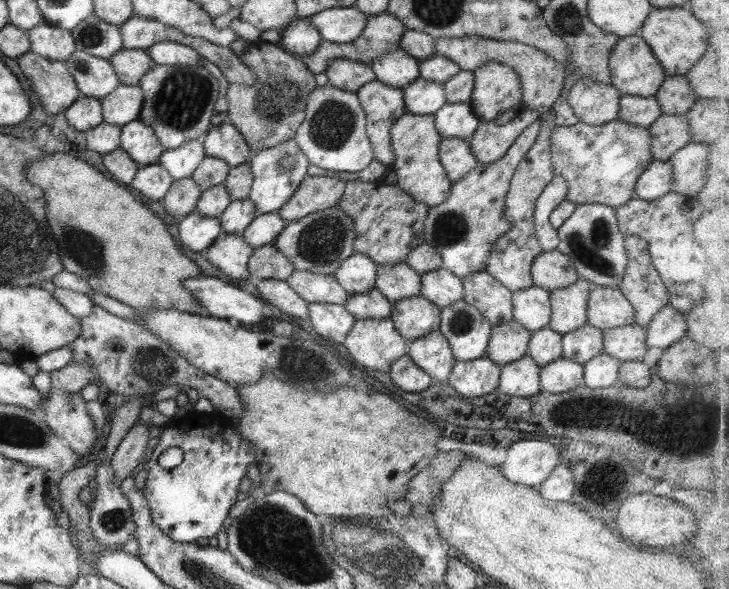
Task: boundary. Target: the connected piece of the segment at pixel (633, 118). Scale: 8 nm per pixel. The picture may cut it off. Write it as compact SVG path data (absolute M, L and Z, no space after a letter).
M623 95L618 100L618 111L615 119L641 128L648 128L661 114L660 106L654 96L641 98Z

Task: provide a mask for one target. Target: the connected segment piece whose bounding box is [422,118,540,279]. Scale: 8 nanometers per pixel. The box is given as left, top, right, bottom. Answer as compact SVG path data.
M537 118L521 131L501 159L489 164L478 164L463 178L452 183L443 202L428 207L422 228L422 242L438 251L442 267L457 278L483 271L494 240L507 232L510 224L502 212L510 180L516 166L531 145L535 144L539 129L540 120Z

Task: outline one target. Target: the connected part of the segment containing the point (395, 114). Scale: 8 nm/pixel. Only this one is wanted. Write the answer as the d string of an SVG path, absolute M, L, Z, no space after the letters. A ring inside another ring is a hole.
M375 79L360 86L356 97L366 116L365 130L373 158L389 166L393 162L389 131L391 125L406 112L402 89L385 86Z

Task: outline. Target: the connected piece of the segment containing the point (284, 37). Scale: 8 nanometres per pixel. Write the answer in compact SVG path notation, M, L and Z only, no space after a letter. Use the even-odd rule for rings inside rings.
M297 17L282 31L278 43L283 51L297 58L311 54L322 41L320 34L306 19Z

